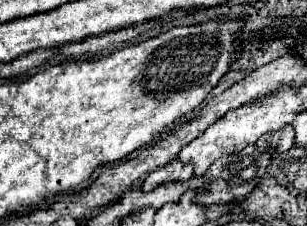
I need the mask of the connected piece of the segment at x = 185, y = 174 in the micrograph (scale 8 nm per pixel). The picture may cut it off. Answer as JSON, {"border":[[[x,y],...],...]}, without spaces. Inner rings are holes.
{"border":[[[173,159],[171,163],[167,163],[165,167],[159,167],[155,171],[151,171],[143,183],[145,191],[155,189],[159,183],[163,181],[187,181],[193,177],[193,165],[181,165],[181,161]]]}

